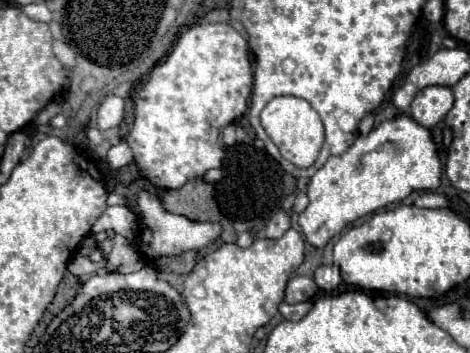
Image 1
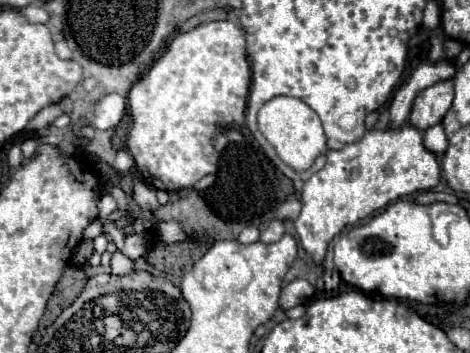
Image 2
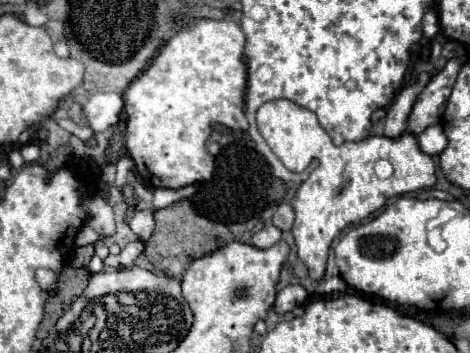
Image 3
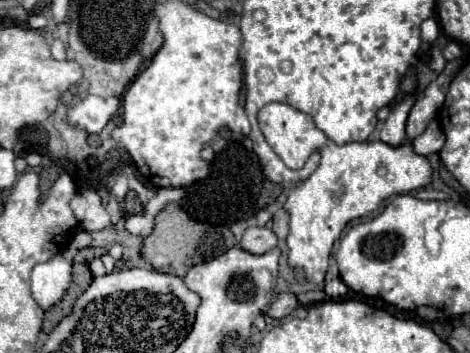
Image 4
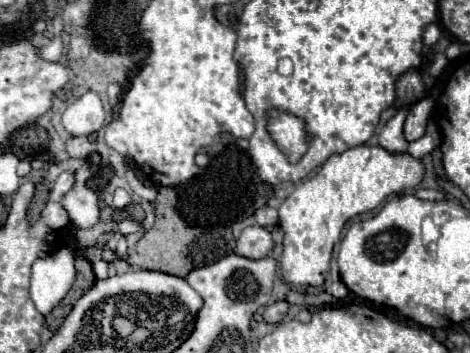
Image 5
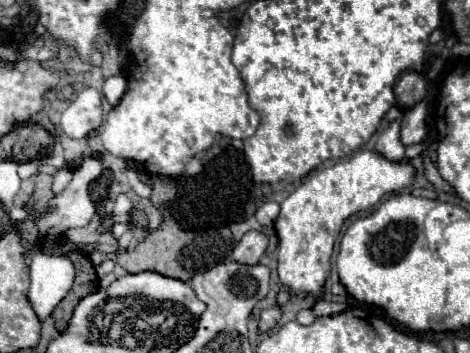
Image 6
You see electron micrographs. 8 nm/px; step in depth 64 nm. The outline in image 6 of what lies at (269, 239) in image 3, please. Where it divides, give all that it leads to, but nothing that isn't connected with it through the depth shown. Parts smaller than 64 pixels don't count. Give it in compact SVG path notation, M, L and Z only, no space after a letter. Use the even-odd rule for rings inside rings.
M252 230L252 232L246 232L244 238L236 244L236 248L234 248L230 258L234 262L238 262L238 264L254 266L254 264L258 264L260 256L264 254L266 246L268 246L268 238L262 232Z

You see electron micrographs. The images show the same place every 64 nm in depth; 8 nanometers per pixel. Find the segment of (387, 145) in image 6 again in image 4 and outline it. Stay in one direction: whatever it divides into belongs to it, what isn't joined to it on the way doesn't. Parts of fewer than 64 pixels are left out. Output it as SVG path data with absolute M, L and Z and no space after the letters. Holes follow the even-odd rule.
M406 96L388 116L388 120L384 122L384 128L380 132L380 140L388 146L402 146L402 144L408 144L408 138L406 138L406 118L408 118L408 112L414 104L414 96Z

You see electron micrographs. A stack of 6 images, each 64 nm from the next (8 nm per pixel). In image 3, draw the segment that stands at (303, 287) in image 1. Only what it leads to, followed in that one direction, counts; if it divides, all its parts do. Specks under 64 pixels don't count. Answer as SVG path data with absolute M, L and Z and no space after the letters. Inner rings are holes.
M286 286L284 290L278 292L272 310L276 314L286 314L292 312L296 306L304 306L306 300L308 300L308 292L302 286Z

